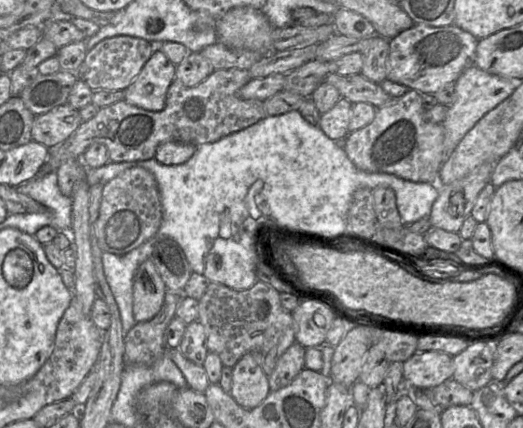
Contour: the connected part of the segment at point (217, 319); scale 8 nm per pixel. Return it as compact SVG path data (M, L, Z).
M261 281L246 290L234 290L223 284L211 282L199 301L198 321L205 330L207 350L217 354L223 366L233 368L243 355L249 353L267 376L271 375L282 354L296 342L292 312L283 308L280 293Z

